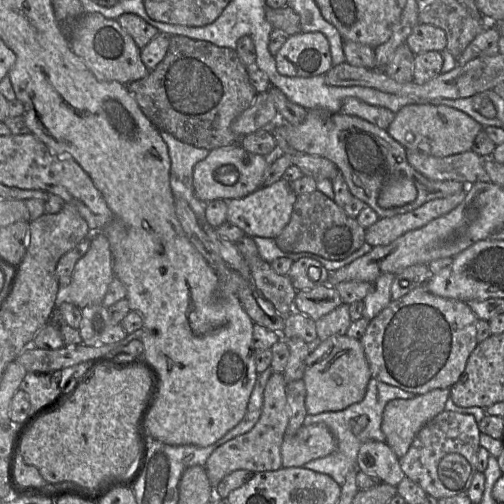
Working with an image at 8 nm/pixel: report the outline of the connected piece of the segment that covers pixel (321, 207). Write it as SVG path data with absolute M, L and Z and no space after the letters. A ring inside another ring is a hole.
M315 190L296 196L290 219L275 238L275 243L283 252L311 252L327 260L336 261L348 257L365 243L365 230L333 199Z

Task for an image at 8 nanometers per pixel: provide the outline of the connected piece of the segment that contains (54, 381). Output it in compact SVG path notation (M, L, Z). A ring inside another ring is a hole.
M61 371L35 374L27 372L19 389L29 396L31 415L52 405L60 397Z

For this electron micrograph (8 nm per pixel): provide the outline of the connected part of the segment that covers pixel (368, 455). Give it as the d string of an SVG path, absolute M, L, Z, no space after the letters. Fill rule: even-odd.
M367 441L361 444L357 454L357 470L376 476L379 481L397 486L405 477L399 458L386 442Z

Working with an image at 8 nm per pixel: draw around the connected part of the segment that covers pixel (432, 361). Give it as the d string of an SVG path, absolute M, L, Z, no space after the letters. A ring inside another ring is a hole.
M421 284L404 296L391 300L369 320L366 331L359 340L373 378L414 394L424 394L433 389L450 388L457 382L478 344L477 321L478 318L466 302L436 296L426 289L425 284Z

